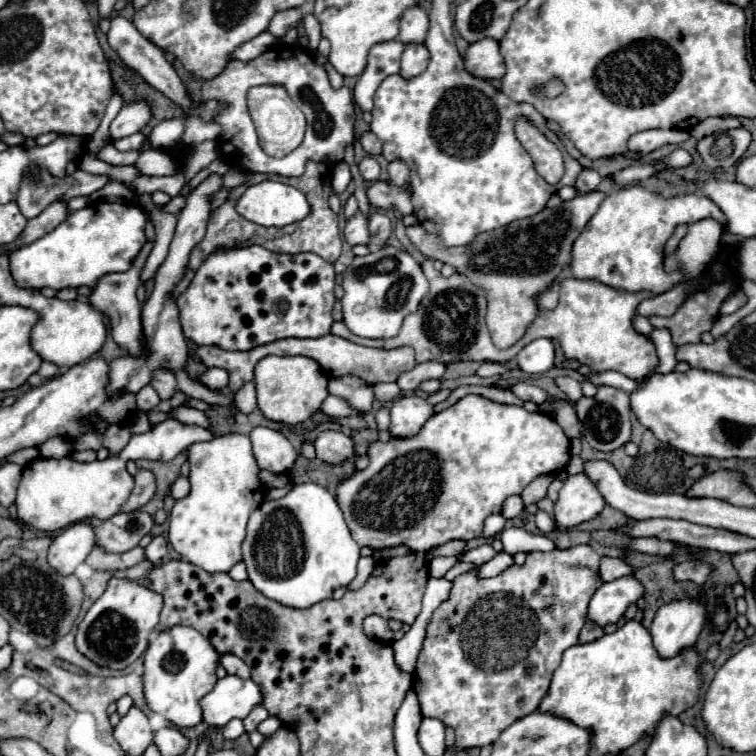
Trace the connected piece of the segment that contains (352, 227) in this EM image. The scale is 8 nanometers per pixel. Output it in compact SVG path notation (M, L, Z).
M357 212L357 214L347 222L343 234L345 234L345 240L347 240L351 246L355 246L355 244L369 244L367 218L365 218L361 212Z

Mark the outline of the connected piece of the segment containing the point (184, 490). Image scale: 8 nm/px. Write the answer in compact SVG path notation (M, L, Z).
M179 476L179 478L175 480L175 484L171 486L171 496L173 496L175 500L179 500L179 498L185 498L185 496L189 494L189 490L191 490L189 480L183 478L183 476Z

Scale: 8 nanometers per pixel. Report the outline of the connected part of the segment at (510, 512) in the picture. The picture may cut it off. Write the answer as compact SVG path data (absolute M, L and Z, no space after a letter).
M509 496L509 498L503 502L501 514L503 514L505 518L515 518L523 508L525 508L525 506L523 506L521 496Z

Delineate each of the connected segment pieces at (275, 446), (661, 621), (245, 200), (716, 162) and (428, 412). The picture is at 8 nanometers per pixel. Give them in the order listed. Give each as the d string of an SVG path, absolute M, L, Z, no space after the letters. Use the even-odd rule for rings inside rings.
M259 426L251 432L251 444L259 468L271 474L285 474L285 470L291 474L295 470L299 454L281 432Z
M689 598L661 606L649 630L657 654L661 658L673 658L681 648L695 644L703 630L705 612L699 600Z
M259 182L249 186L237 200L237 214L261 226L287 226L303 220L311 206L297 188L283 182Z
M735 128L723 134L705 136L697 144L697 152L703 158L705 166L711 170L731 168L741 160L749 144L751 144L751 134L745 128Z
M403 396L391 406L389 432L397 438L417 436L423 424L433 416L433 406L417 396Z

